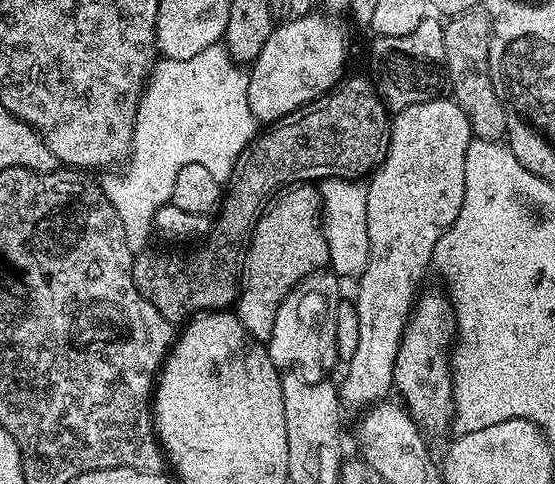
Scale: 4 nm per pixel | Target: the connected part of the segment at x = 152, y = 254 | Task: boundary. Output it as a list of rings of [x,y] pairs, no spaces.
[[[343,77],[327,94],[316,99],[305,113],[298,116],[303,118],[283,120],[263,129],[266,130],[263,134],[262,131],[255,133],[254,139],[244,148],[244,152],[240,152],[236,160],[229,183],[224,190],[220,209],[216,214],[216,221],[211,225],[209,234],[198,244],[202,246],[188,251],[187,254],[173,254],[170,250],[147,248],[135,257],[136,288],[156,307],[160,316],[164,316],[172,324],[182,324],[199,314],[222,312],[237,303],[238,292],[242,289],[242,269],[246,250],[250,247],[258,218],[261,217],[268,200],[279,193],[278,186],[286,188],[291,183],[318,184],[327,178],[362,180],[377,170],[390,150],[392,114],[377,85],[367,78]]]

